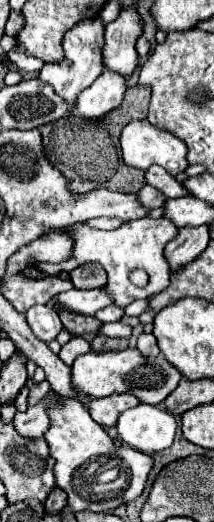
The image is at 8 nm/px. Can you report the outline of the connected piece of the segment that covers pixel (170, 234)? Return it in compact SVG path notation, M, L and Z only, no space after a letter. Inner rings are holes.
M141 218L141 220L125 222L123 226L119 226L115 230L105 231L97 230L85 222L79 222L79 224L71 226L71 230L67 230L67 234L71 234L71 238L73 238L73 250L65 262L59 262L59 264L31 262L29 265L37 266L46 276L55 276L59 272L71 272L73 268L77 268L81 264L97 262L107 272L107 284L103 290L113 300L113 304L119 308L125 308L135 300L149 298L167 288L169 278L171 278L171 266L167 264L167 258L165 258L165 246L179 234L175 224L171 224L163 218L159 218L159 220ZM137 268L145 270L149 276L149 282L143 288L135 286L129 280L129 274Z

